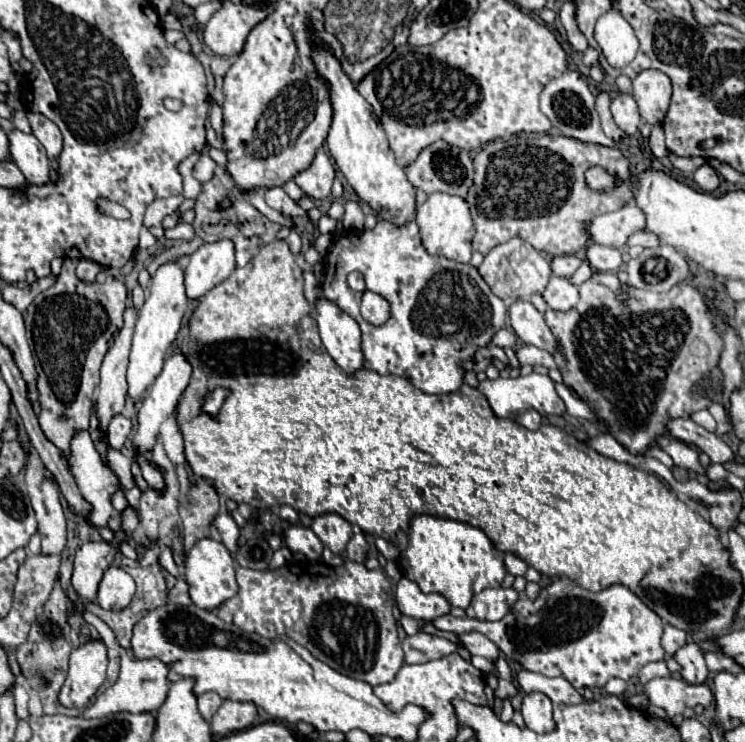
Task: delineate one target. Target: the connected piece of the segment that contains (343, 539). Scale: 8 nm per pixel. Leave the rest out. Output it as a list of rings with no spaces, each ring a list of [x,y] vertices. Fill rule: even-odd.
[[[335,512],[321,514],[321,516],[313,518],[311,530],[317,534],[317,538],[327,548],[331,548],[333,554],[343,554],[349,538],[353,534],[351,524],[345,518],[341,518],[339,514],[335,514]]]

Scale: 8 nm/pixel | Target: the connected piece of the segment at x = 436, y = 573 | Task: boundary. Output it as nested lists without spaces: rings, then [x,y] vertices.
[[[421,514],[413,518],[408,538],[409,546],[399,560],[403,574],[417,582],[425,594],[437,592],[445,596],[451,606],[467,608],[473,594],[491,586],[501,586],[503,576],[507,574],[503,564],[505,554],[491,544],[483,530],[471,524]]]

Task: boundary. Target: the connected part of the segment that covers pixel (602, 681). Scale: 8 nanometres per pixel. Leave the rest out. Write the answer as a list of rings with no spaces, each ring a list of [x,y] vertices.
[[[557,578],[545,586],[535,600],[519,596],[515,606],[499,622],[445,614],[431,624],[437,630],[453,634],[481,632],[501,648],[505,658],[513,658],[525,670],[543,676],[563,676],[575,690],[603,688],[609,678],[629,680],[637,676],[645,664],[665,658],[661,646],[661,618],[621,584],[601,592],[587,592],[569,578]]]

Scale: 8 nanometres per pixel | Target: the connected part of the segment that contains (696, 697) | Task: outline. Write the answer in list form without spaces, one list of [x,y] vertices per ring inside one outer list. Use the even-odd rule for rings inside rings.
[[[653,678],[643,686],[643,694],[647,702],[659,706],[666,712],[669,722],[679,726],[683,722],[683,706],[695,708],[697,704],[709,706],[713,702],[713,694],[705,684],[687,684],[679,678]]]

